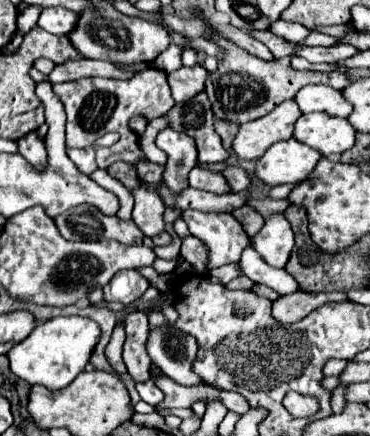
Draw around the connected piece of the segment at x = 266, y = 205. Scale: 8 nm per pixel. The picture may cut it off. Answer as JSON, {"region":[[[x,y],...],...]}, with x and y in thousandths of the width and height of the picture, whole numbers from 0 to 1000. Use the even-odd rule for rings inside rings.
{"region":[[[719,454],[719,459],[676,459],[670,468],[686,472],[708,495],[735,491],[735,486],[768,486],[784,472],[778,459],[735,459],[735,454]]]}

